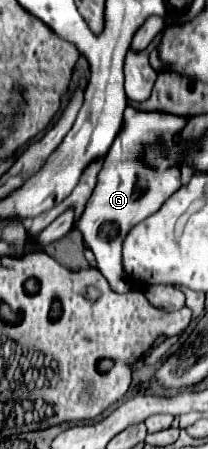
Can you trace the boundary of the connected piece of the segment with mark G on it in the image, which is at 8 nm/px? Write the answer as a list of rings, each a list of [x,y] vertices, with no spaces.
[[[127,107],[123,113],[123,125],[117,133],[109,153],[103,159],[103,167],[97,175],[97,185],[93,195],[89,197],[85,211],[75,221],[75,229],[81,231],[85,243],[95,253],[99,267],[103,267],[103,275],[113,285],[113,291],[125,293],[131,291],[133,285],[123,275],[121,267],[121,243],[129,229],[149,215],[153,215],[167,197],[171,197],[181,187],[181,167],[179,163],[171,163],[169,159],[161,159],[159,167],[147,163],[149,147],[157,145],[157,141],[167,141],[169,137],[181,133],[187,125],[187,117],[177,115],[159,115],[145,113],[133,107]]]

